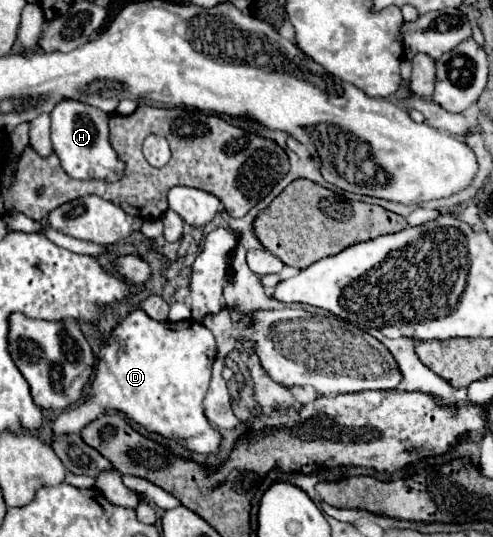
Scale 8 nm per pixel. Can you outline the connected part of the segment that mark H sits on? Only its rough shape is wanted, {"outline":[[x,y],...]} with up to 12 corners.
{"outline":[[62,99],[52,145],[74,179],[124,177],[108,115]]}

